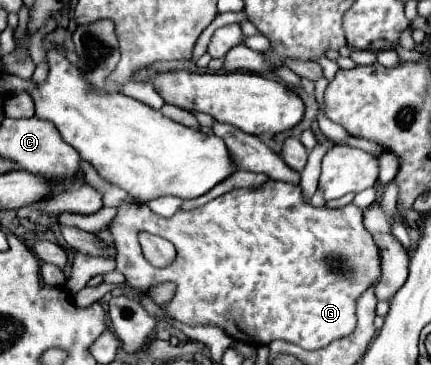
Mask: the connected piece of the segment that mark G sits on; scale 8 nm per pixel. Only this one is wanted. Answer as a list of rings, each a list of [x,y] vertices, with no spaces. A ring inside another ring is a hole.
[[[267,181],[263,187],[259,187],[257,191],[231,191],[229,195],[223,195],[199,209],[193,211],[177,211],[173,217],[165,219],[155,215],[147,205],[139,205],[139,203],[127,203],[119,207],[117,217],[113,219],[111,225],[113,231],[113,239],[115,239],[115,247],[119,249],[117,253],[117,271],[123,273],[127,277],[127,283],[133,285],[139,293],[147,291],[151,285],[161,283],[161,281],[173,281],[177,285],[177,293],[173,297],[173,301],[165,307],[165,311],[171,317],[183,317],[183,323],[187,325],[217,325],[221,329],[225,329],[235,341],[243,341],[249,343],[253,347],[259,345],[267,345],[275,339],[285,339],[291,341],[303,349],[319,349],[329,345],[333,339],[339,339],[341,335],[349,335],[349,331],[353,331],[355,327],[355,303],[361,297],[361,293],[375,285],[381,277],[381,255],[379,255],[379,247],[373,241],[373,237],[369,235],[369,231],[365,231],[363,227],[363,211],[357,205],[347,205],[343,209],[325,209],[325,207],[313,207],[303,199],[301,187],[293,185],[293,183],[285,183],[285,181]],[[147,231],[153,235],[163,235],[165,239],[169,239],[175,247],[177,247],[177,259],[169,265],[169,267],[153,267],[143,255],[141,255],[141,245],[139,245],[139,233]]]

